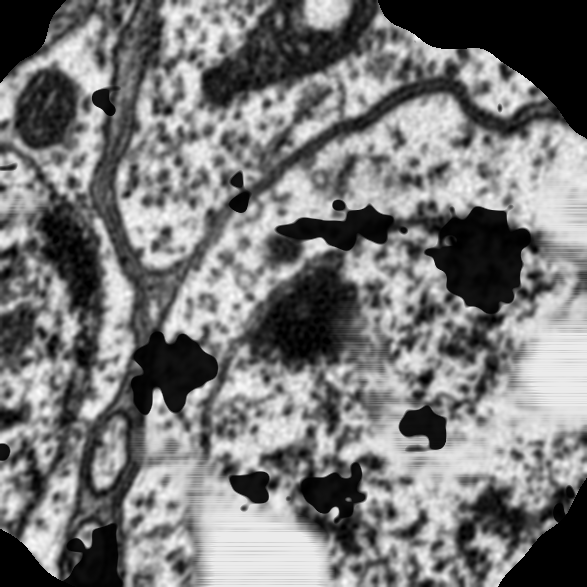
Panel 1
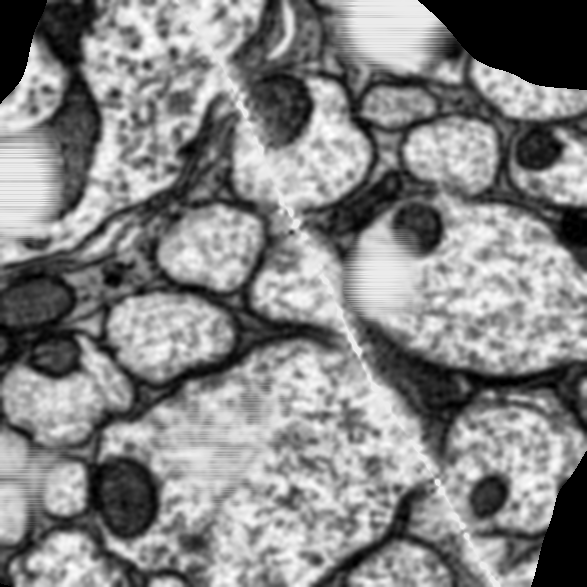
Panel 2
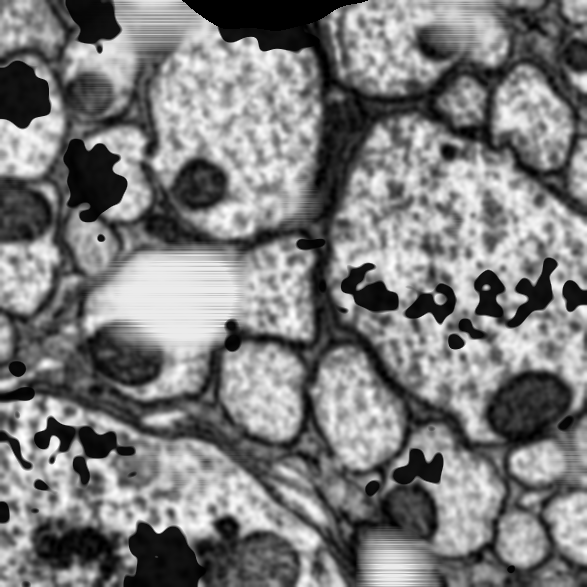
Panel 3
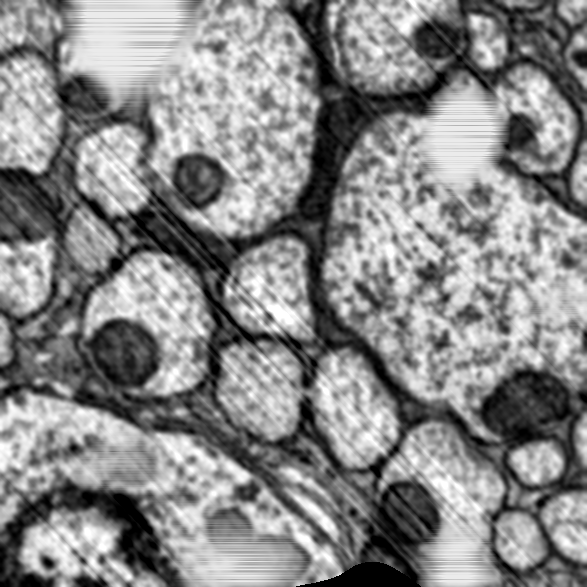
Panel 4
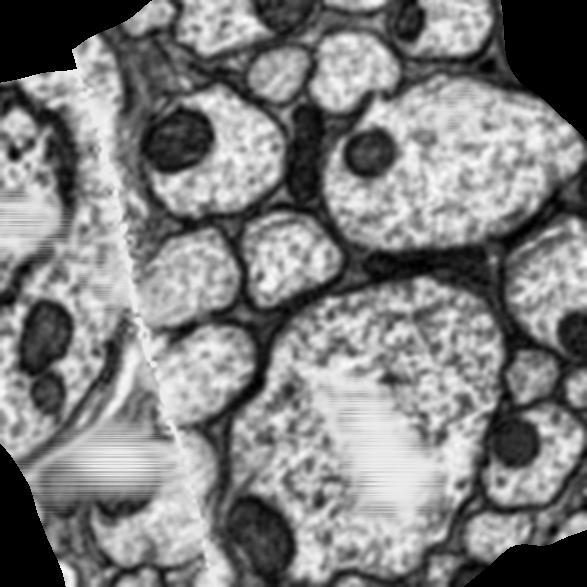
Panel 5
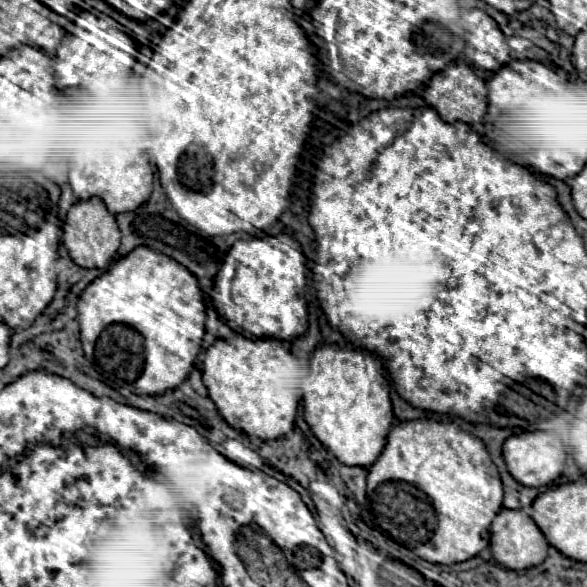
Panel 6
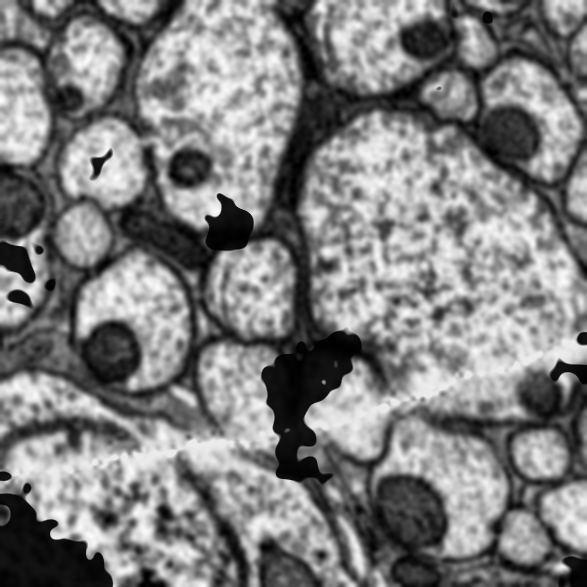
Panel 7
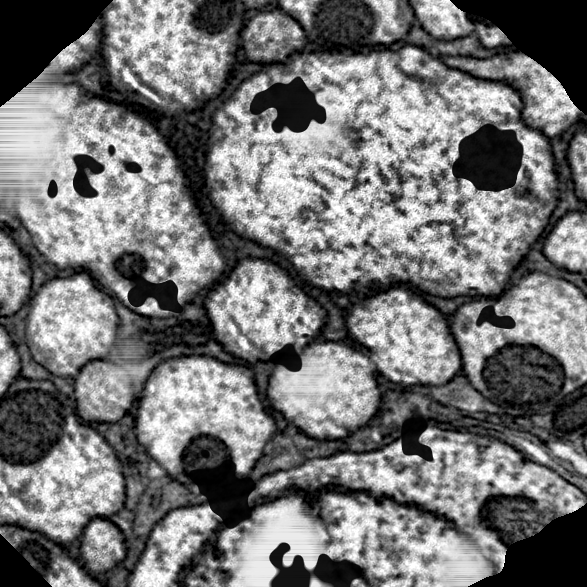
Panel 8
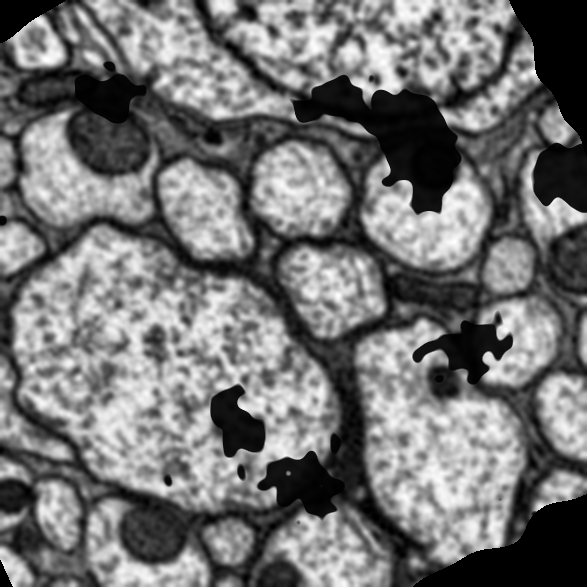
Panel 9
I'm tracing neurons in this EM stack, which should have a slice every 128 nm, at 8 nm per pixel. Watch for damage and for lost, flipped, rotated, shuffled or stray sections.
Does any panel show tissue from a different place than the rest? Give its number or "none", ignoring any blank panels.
1

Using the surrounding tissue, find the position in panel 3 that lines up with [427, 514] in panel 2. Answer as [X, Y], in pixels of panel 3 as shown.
[464, 110]

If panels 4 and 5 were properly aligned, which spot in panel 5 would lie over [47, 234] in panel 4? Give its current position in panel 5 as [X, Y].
[267, 31]

